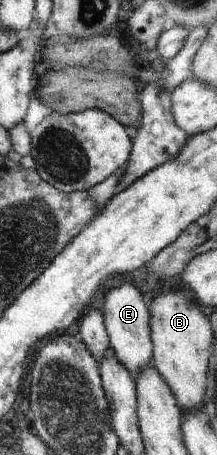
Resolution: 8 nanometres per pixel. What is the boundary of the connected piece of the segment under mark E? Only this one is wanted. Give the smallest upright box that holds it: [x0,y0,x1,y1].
[102,280,154,377]

